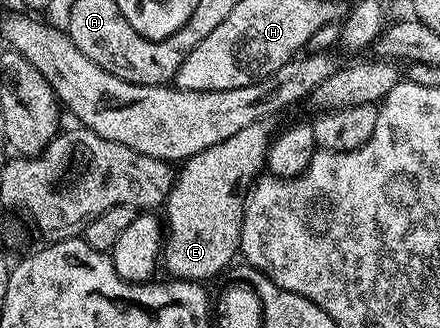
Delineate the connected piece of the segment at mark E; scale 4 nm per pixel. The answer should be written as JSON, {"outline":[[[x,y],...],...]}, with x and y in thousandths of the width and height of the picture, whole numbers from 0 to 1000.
{"outline":[[[605,372],[557,381],[557,393],[548,393],[548,405],[530,405],[530,418],[511,418],[511,430],[448,466],[409,506],[416,512],[405,512],[375,616],[380,707],[366,744],[366,814],[368,823],[382,826],[386,835],[382,841],[391,854],[473,857],[470,851],[484,848],[495,826],[511,823],[532,796],[534,777],[539,790],[545,774],[543,726],[548,723],[555,610],[548,582],[543,595],[543,567],[559,546],[577,549],[600,512],[611,445],[607,384]]]}

